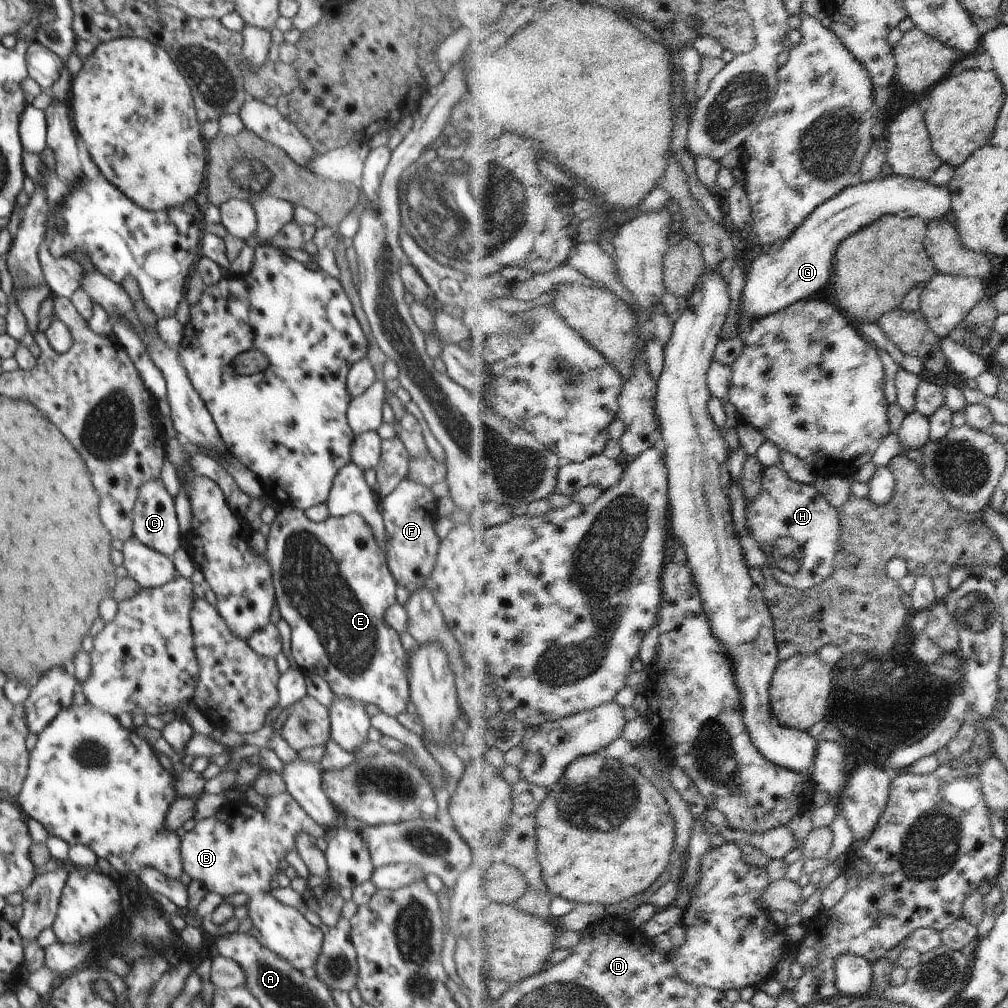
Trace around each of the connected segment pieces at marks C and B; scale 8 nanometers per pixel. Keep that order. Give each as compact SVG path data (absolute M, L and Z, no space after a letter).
M150 480L144 482L138 490L138 498L134 503L132 510L132 532L144 546L148 546L160 554L164 554L168 558L173 559L174 552L182 546L182 536L176 519L176 511L174 510L174 500L168 493L166 486L160 480Z
M288 792L270 796L270 798L267 798L266 806L268 808L262 814L260 810L250 808L250 804L244 806L242 800L228 800L226 806L222 805L222 808L218 809L218 814L215 813L213 816L197 822L194 829L186 831L184 838L181 840L183 872L186 872L191 880L202 882L209 892L216 892L222 897L244 892L248 896L248 902L245 904L248 908L248 916L256 930L260 932L260 936L257 938L258 942L264 948L268 948L270 952L274 952L276 956L290 962L296 970L314 968L316 960L322 952L324 933L320 928L312 925L296 907L280 903L274 898L270 884L272 884L272 878L280 872L278 870L280 862L286 858L288 852L295 850L294 838L298 832L306 832L306 834L310 834L317 839L325 837L326 829L316 824Z

